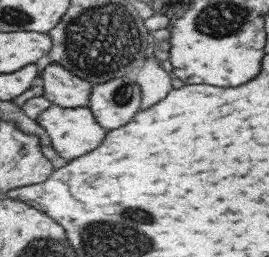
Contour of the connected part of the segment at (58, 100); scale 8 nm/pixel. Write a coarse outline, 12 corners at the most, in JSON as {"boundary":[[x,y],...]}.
{"boundary":[[57,63],[39,74],[58,107],[87,105],[91,84]]}

